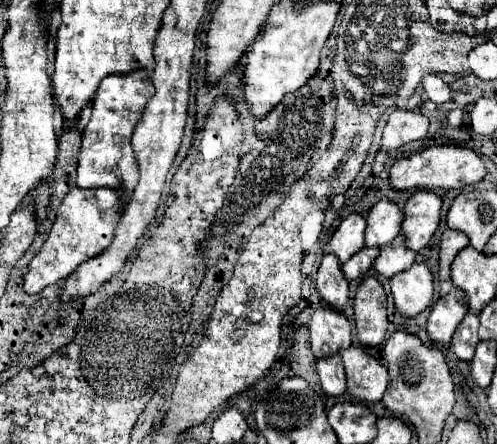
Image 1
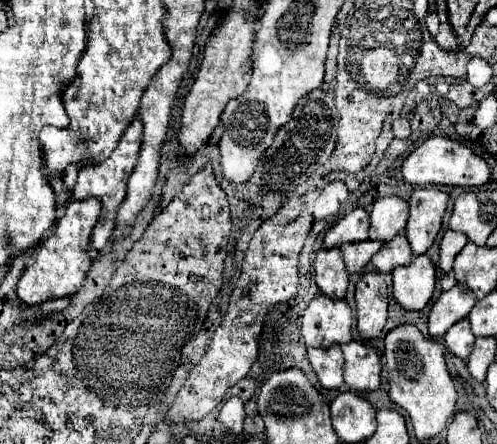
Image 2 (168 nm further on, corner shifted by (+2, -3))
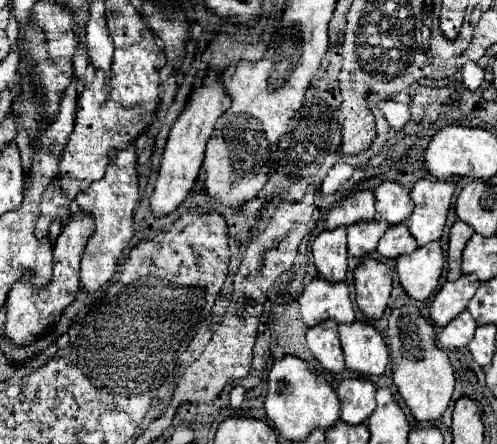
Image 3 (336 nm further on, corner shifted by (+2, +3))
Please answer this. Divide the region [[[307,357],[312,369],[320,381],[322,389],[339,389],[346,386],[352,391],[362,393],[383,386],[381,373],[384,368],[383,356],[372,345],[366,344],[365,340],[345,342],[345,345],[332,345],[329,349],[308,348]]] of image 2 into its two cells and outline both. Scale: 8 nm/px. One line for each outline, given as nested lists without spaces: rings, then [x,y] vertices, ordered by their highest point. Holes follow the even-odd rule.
[[[351,340],[341,345],[341,349],[345,359],[343,377],[346,388],[360,394],[383,386],[383,356],[375,347],[366,344],[365,340]]]
[[[332,345],[329,349],[308,348],[307,357],[322,389],[339,389],[345,386],[343,377],[345,359],[341,345]]]

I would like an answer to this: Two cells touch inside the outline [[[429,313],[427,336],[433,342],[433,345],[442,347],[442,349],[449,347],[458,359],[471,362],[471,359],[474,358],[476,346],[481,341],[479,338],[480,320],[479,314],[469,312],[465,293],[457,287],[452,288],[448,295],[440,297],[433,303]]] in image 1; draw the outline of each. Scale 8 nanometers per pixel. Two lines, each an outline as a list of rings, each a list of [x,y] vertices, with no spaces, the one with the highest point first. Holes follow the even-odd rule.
[[[457,287],[435,301],[427,319],[427,336],[433,345],[442,349],[449,347],[452,336],[467,312],[469,312],[467,298]]]
[[[467,312],[460,325],[458,325],[449,348],[461,359],[461,361],[471,362],[474,358],[476,346],[480,343],[479,338],[479,314]]]

